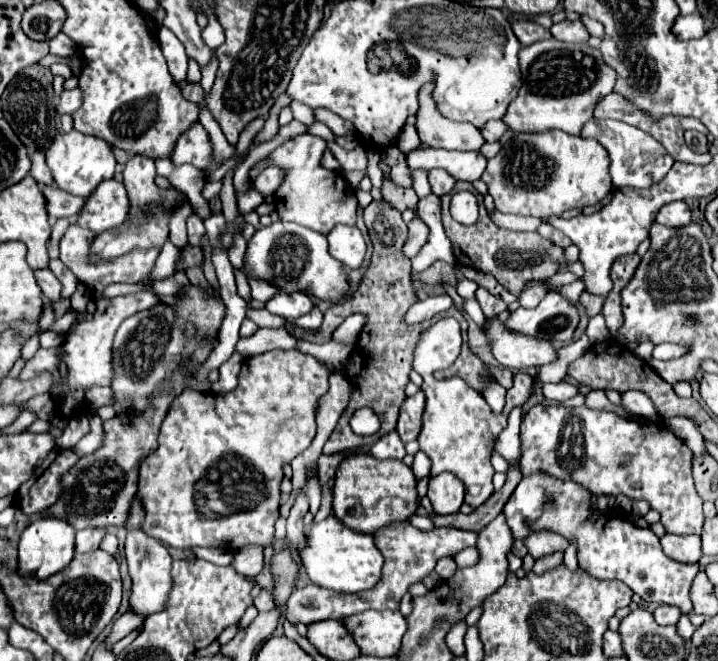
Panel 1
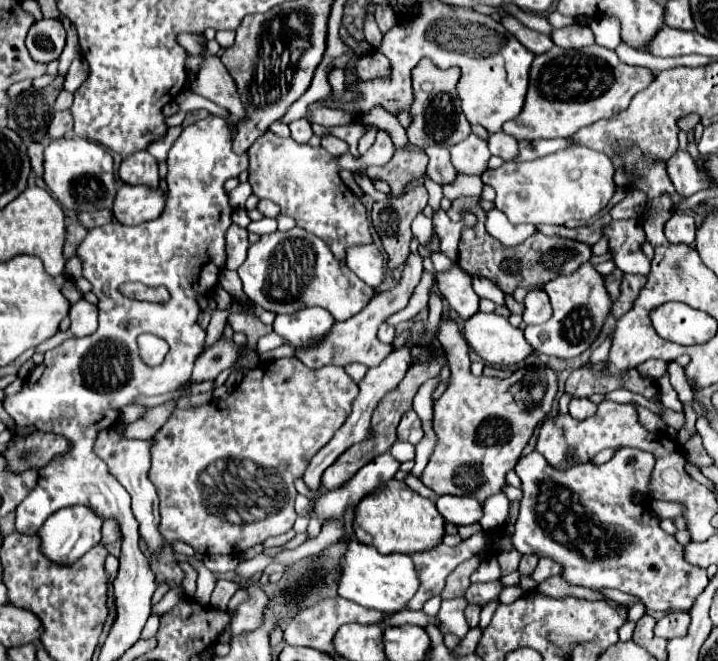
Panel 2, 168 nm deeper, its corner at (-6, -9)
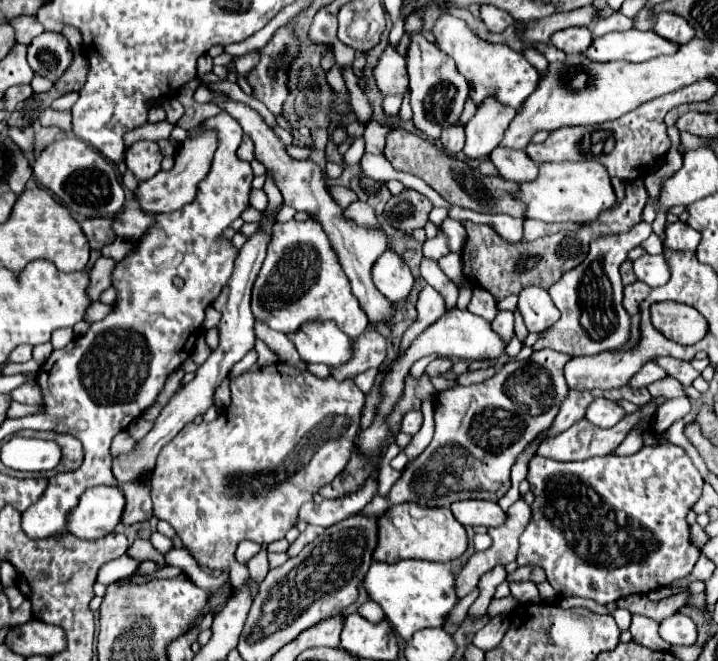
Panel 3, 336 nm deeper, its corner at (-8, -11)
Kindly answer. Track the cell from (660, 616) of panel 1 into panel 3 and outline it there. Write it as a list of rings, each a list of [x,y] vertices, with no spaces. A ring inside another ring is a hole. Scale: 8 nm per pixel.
[[[674,613],[660,623],[660,637],[670,645],[694,645],[696,625],[688,615]]]

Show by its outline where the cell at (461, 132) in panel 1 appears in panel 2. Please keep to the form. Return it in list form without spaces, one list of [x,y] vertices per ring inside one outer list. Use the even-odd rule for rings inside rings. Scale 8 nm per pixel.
[[[422,59],[416,65],[416,69],[412,69],[412,89],[414,89],[414,103],[410,105],[412,123],[406,129],[410,145],[416,145],[420,149],[426,149],[430,145],[454,147],[456,143],[468,137],[470,123],[466,121],[456,95],[458,79],[460,79],[458,67],[450,67],[448,71],[442,71],[430,59]]]

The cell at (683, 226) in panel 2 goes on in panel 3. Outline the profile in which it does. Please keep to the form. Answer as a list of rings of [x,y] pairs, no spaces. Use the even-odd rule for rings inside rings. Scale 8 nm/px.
[[[674,221],[666,227],[666,239],[664,245],[670,249],[678,249],[678,251],[694,251],[698,247],[700,241],[700,233],[694,231],[688,223],[682,221]]]

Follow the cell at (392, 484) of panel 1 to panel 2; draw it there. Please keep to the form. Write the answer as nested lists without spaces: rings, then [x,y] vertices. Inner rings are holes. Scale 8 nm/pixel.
[[[392,479],[388,485],[380,485],[374,493],[366,495],[358,503],[354,517],[354,533],[358,543],[376,547],[382,555],[390,553],[420,553],[438,547],[446,535],[444,517],[438,513],[436,503],[420,497],[404,481]]]

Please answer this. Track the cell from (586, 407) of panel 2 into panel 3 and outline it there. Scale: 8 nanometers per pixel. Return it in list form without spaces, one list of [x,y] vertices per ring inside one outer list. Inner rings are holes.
[[[594,399],[586,411],[586,419],[598,427],[612,427],[618,419],[624,417],[624,411],[608,399]]]

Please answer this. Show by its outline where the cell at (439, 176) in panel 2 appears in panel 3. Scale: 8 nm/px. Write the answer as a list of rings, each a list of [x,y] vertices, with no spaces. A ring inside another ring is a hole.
[[[460,123],[460,127],[444,129],[444,135],[440,137],[440,141],[448,155],[458,155],[464,147],[464,125]]]

